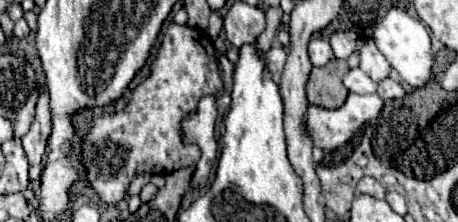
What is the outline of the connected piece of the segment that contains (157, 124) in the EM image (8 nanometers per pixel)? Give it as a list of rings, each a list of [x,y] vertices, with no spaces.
[[[169,23],[151,77],[133,91],[131,103],[121,113],[95,119],[83,143],[87,181],[105,203],[119,203],[137,173],[167,175],[179,167],[196,164],[201,151],[196,144],[181,143],[179,125],[207,93],[223,93],[213,41],[203,31]]]

